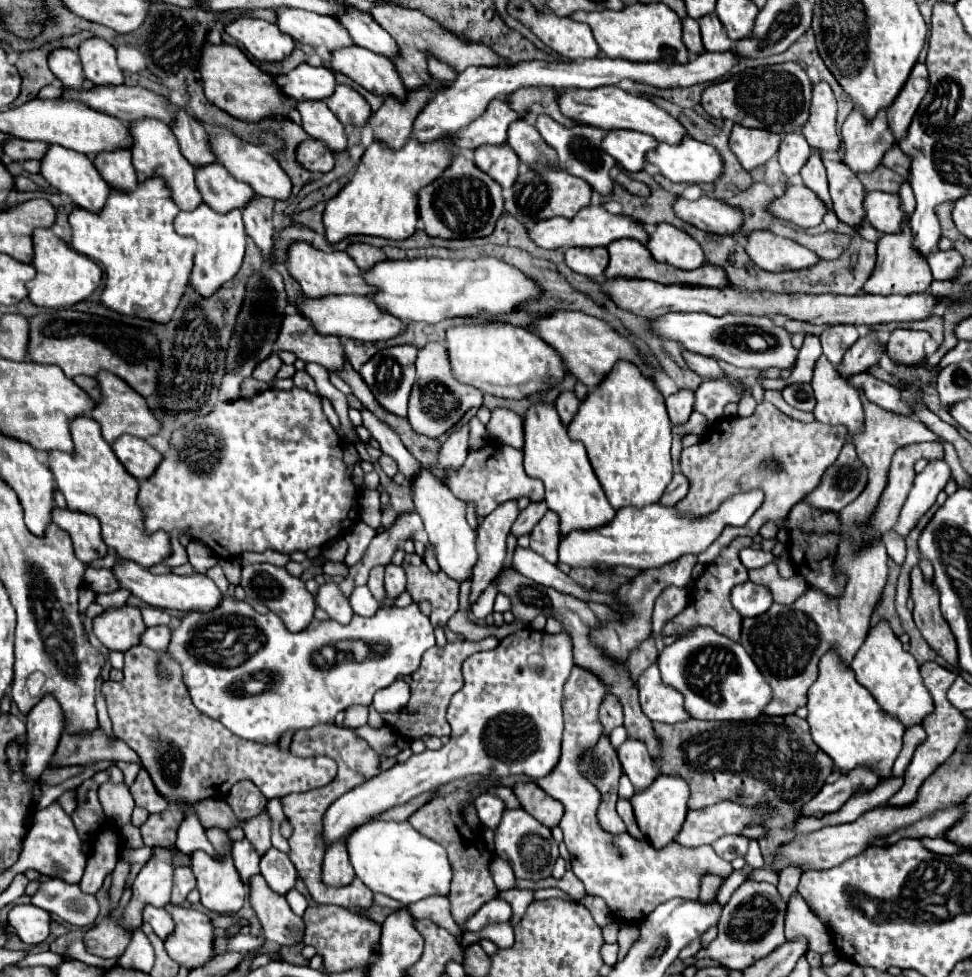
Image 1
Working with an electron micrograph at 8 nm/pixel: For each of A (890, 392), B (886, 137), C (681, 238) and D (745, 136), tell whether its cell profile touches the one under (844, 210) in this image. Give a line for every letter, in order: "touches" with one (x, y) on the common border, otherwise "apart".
A: apart
B: touches (848, 167)
C: apart
D: apart

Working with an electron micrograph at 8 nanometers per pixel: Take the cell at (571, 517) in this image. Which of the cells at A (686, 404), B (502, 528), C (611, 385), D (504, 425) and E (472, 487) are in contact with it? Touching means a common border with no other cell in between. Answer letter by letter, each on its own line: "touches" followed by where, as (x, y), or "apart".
A: apart
B: apart
C: touches (591, 467)
D: touches (522, 432)
E: touches (531, 476)

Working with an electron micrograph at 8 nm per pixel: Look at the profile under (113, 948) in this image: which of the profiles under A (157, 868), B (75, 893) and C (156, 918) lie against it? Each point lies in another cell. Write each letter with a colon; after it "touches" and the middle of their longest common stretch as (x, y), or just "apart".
A: touches (124, 927)
B: touches (92, 925)
C: apart

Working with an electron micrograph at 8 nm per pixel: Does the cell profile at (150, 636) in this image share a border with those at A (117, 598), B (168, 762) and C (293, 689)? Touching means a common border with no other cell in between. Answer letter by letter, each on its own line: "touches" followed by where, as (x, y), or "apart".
A: apart
B: touches (150, 647)
C: touches (169, 638)

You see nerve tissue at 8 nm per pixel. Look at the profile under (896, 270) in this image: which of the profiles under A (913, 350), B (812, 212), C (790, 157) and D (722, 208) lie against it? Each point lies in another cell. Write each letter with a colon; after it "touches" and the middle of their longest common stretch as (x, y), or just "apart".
A: apart
B: apart
C: apart
D: apart

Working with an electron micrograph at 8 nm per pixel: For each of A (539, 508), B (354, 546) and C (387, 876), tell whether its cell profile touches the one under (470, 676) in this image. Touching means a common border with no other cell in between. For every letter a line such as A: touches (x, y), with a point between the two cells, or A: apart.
A: apart
B: apart
C: touches (357, 826)

